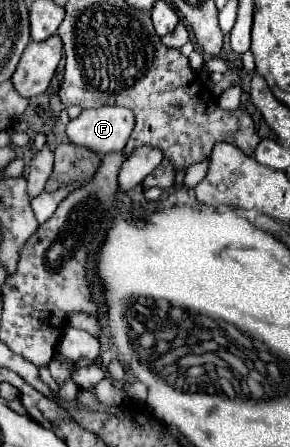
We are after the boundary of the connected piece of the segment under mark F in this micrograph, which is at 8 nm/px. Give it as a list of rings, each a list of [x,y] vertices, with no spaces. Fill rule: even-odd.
[[[101,106],[83,110],[67,124],[67,136],[73,144],[91,148],[99,154],[125,148],[135,126],[135,116],[129,108]]]

